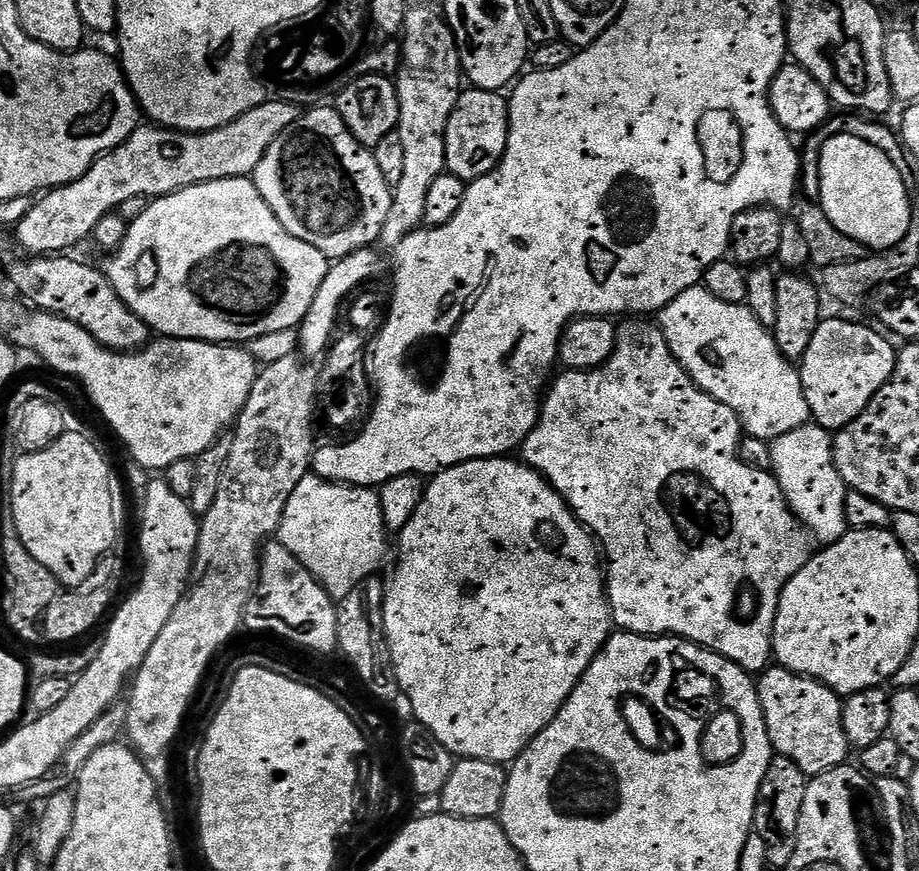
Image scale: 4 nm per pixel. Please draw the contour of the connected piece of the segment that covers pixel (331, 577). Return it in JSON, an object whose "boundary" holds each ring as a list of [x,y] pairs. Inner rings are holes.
{"boundary":[[[315,474],[304,476],[302,482],[294,486],[278,529],[279,544],[286,546],[337,602],[377,571],[376,567],[388,552],[388,539],[390,533],[384,524],[376,488],[335,484]]]}

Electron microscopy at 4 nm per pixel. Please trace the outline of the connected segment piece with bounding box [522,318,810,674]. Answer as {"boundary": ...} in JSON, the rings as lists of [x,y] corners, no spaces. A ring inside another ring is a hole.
{"boundary":[[[628,318],[616,330],[616,349],[602,366],[591,368],[589,372],[565,371],[565,376],[557,375],[551,381],[542,400],[540,416],[531,434],[522,445],[523,463],[539,472],[553,490],[568,503],[581,524],[592,533],[602,545],[602,560],[606,565],[606,591],[608,605],[612,608],[612,618],[617,629],[633,632],[639,636],[670,636],[681,640],[691,640],[702,648],[708,648],[726,657],[749,674],[759,674],[773,663],[772,635],[778,614],[780,595],[788,580],[806,566],[810,555],[809,533],[793,514],[788,499],[782,494],[779,482],[771,471],[751,468],[739,458],[742,439],[740,420],[722,402],[706,394],[686,374],[686,370],[674,358],[659,323],[648,318]]]}

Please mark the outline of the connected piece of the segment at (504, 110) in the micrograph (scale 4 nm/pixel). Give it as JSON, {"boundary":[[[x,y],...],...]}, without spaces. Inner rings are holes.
{"boundary":[[[469,87],[461,91],[458,102],[450,114],[450,122],[446,126],[446,158],[445,169],[458,179],[471,182],[489,176],[502,162],[502,154],[506,154],[506,138],[508,137],[508,102],[500,92],[487,92],[481,88]]]}

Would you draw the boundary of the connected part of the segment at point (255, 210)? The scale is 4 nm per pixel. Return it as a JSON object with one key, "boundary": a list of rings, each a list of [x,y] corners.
{"boundary":[[[243,176],[195,184],[189,188],[172,192],[168,196],[155,197],[139,218],[130,221],[126,238],[122,238],[119,248],[105,260],[108,261],[102,264],[104,277],[108,279],[110,286],[114,286],[118,298],[122,298],[122,302],[126,302],[128,309],[134,314],[138,314],[138,318],[142,318],[142,322],[146,322],[153,333],[173,340],[207,340],[225,346],[232,346],[237,342],[247,342],[260,335],[271,334],[278,330],[290,330],[297,327],[306,318],[306,314],[310,310],[310,302],[314,302],[314,298],[318,294],[318,286],[322,286],[330,267],[330,261],[322,254],[322,250],[314,250],[314,246],[310,246],[310,242],[302,242],[302,238],[294,238],[294,234],[290,234],[286,230],[286,226],[282,226],[282,222],[278,222],[274,210],[270,210],[270,206],[266,206],[255,183]]]}

